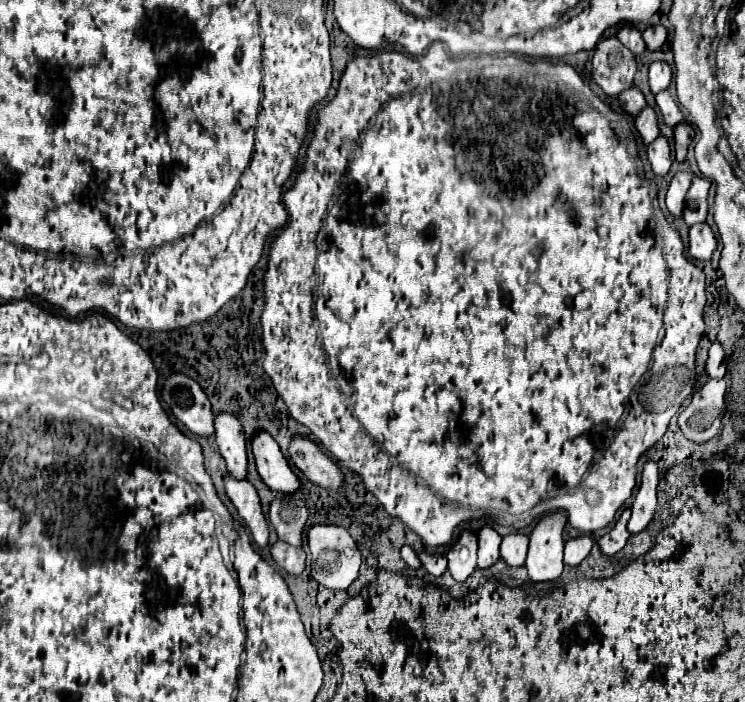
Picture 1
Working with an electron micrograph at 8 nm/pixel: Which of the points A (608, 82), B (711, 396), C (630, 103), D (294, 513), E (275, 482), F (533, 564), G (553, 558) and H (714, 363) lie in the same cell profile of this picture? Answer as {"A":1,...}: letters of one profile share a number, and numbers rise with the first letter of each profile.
{"A":1,"B":2,"C":3,"D":4,"E":5,"F":6,"G":6,"H":7}

